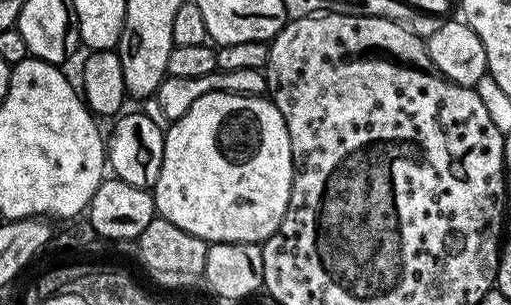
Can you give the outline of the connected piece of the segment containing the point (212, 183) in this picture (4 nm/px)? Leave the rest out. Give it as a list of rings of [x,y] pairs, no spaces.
[[[234,92],[203,94],[183,118],[172,121],[165,129],[163,166],[152,188],[156,215],[175,222],[179,230],[195,234],[215,244],[259,244],[278,235],[291,198],[293,159],[291,138],[273,101],[260,96],[240,96]]]

